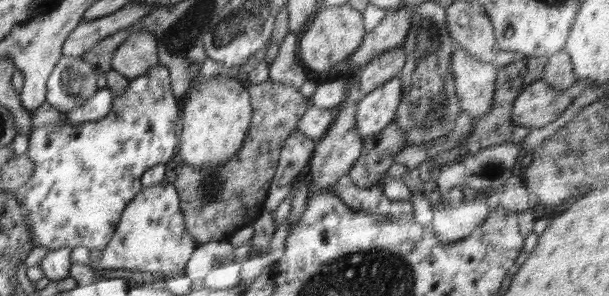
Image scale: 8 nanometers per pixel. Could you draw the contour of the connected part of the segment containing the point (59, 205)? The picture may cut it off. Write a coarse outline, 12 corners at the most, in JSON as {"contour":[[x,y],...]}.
{"contour":[[158,63],[101,120],[29,134],[34,244],[103,251],[176,158]]}

